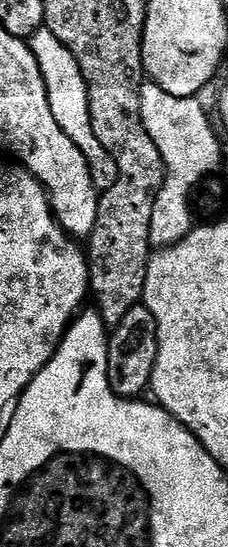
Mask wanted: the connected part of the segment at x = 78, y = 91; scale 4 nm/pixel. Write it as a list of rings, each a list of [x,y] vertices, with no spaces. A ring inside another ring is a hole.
[[[46,29],[32,34],[30,46],[38,61],[38,69],[42,69],[42,77],[46,81],[46,93],[50,101],[50,113],[54,113],[54,121],[58,121],[62,133],[66,133],[66,137],[70,137],[70,141],[74,141],[74,145],[78,145],[78,149],[86,157],[92,171],[92,180],[104,189],[114,186],[120,175],[120,168],[94,133],[86,81],[82,77],[82,69],[78,69],[78,61],[74,61],[74,53],[70,53],[70,49],[66,49],[66,45],[62,45],[62,41],[58,41],[58,37],[54,37],[54,33]]]

